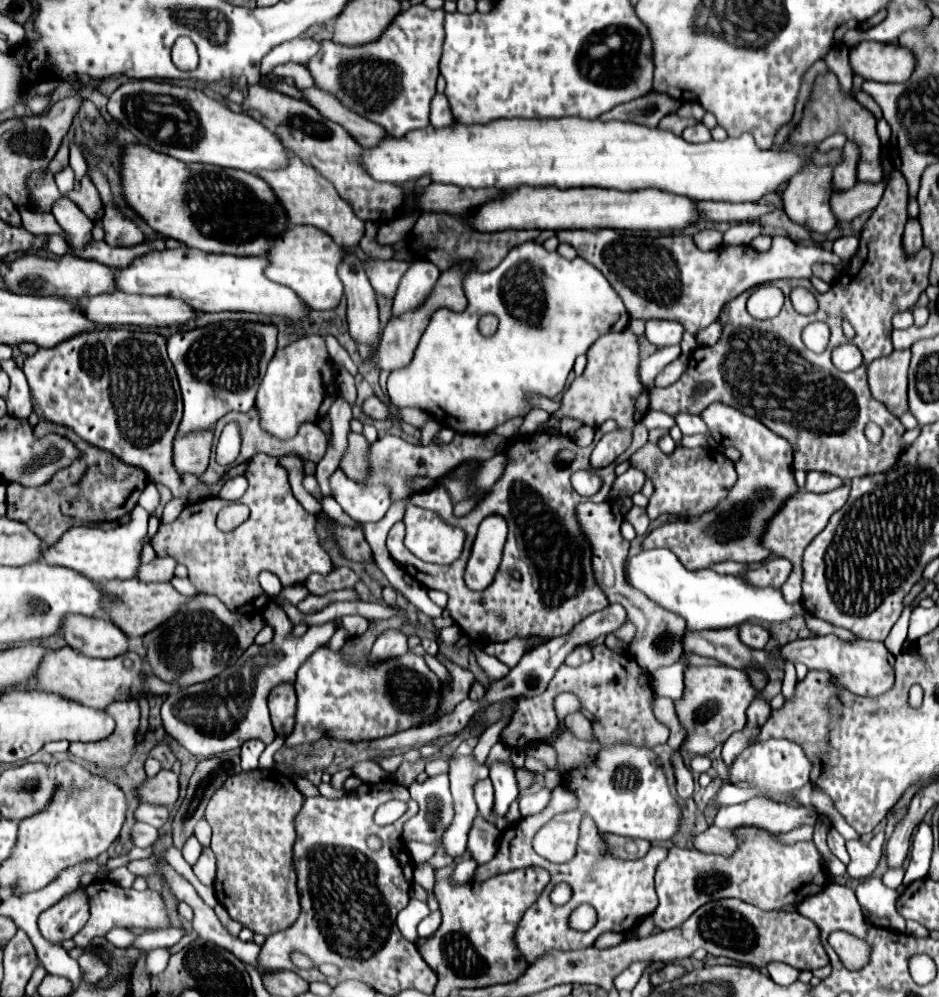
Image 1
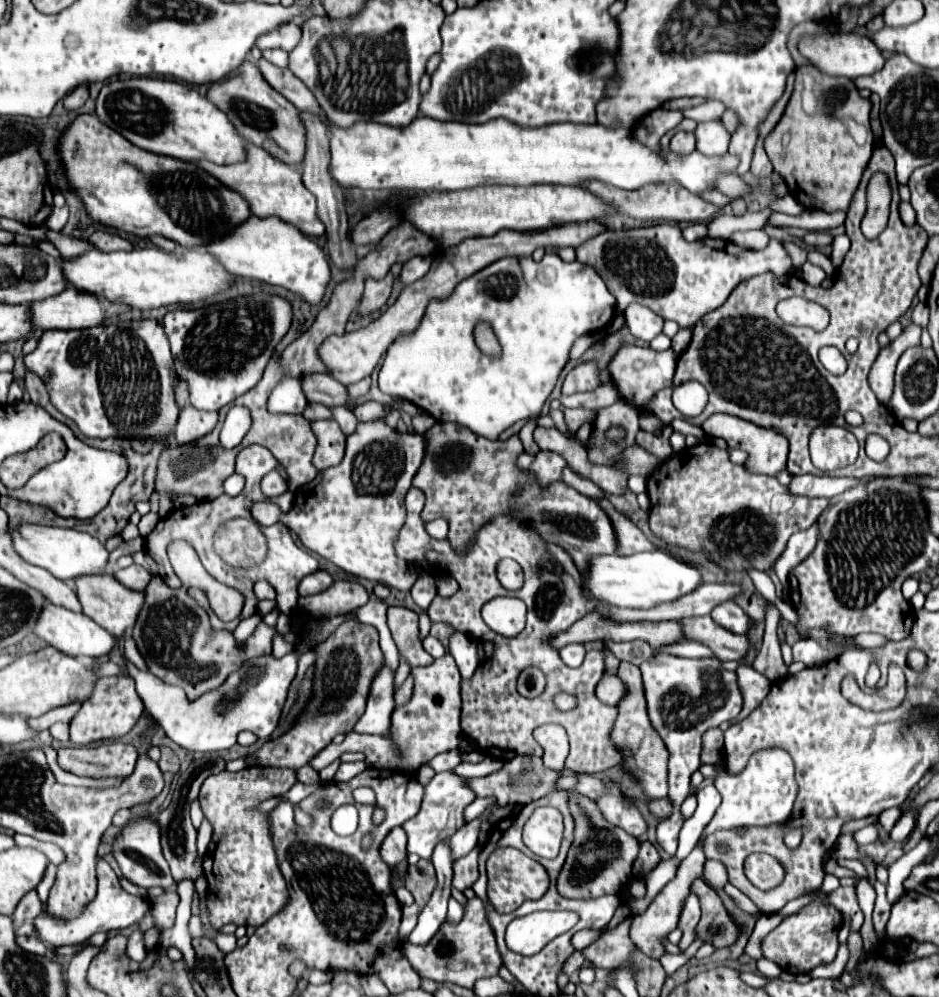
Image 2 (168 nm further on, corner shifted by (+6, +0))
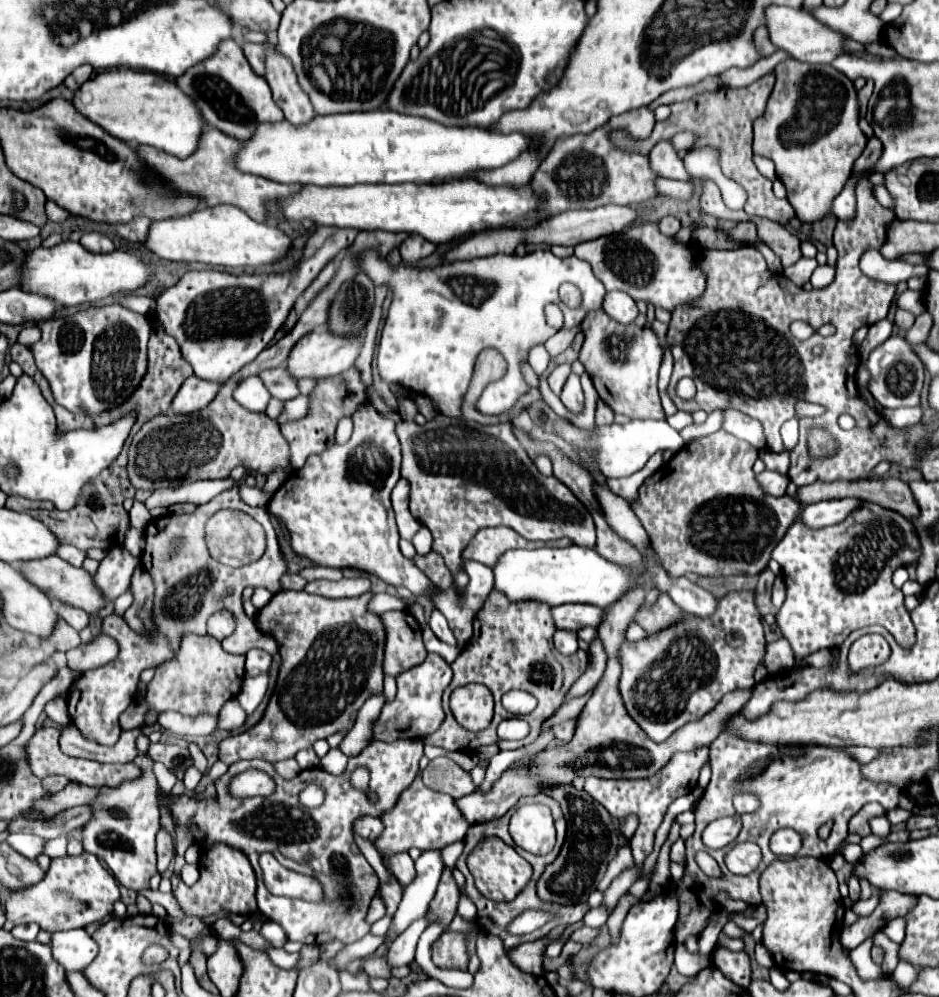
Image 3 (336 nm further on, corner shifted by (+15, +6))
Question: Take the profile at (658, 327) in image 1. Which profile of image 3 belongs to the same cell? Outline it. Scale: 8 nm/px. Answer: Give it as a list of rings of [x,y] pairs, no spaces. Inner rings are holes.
[[[623,291],[607,293],[605,301],[603,301],[603,311],[611,319],[615,319],[615,321],[619,321],[623,325],[633,323],[637,319],[637,315],[639,315],[639,309],[637,309],[635,301],[627,293],[623,293]]]

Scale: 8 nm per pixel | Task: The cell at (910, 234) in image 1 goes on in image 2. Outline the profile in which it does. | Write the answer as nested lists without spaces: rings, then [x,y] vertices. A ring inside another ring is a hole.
[[[900,203],[898,205],[898,211],[900,211],[900,217],[902,217],[902,221],[906,223],[906,225],[914,225],[916,223],[916,213],[914,213],[914,209],[912,209],[912,205],[910,203]]]

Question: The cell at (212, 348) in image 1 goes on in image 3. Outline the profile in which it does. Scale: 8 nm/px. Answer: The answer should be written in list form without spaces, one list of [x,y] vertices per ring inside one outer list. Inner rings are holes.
[[[317,227],[303,249],[303,259],[289,273],[235,277],[221,271],[189,271],[157,299],[157,321],[165,333],[175,337],[193,373],[199,379],[223,387],[233,373],[249,365],[269,345],[277,329],[285,323],[297,297],[341,249],[345,251],[355,241],[357,233],[359,229]]]

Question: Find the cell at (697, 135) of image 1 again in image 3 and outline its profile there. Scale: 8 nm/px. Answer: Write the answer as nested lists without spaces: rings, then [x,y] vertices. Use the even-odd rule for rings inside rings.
[[[669,139],[659,141],[659,143],[651,149],[649,159],[651,159],[653,171],[657,171],[661,177],[679,179],[679,181],[691,181],[691,179],[693,179],[693,177],[687,173],[685,165],[683,165],[683,159],[677,155],[677,151],[673,149],[673,145],[671,145]]]

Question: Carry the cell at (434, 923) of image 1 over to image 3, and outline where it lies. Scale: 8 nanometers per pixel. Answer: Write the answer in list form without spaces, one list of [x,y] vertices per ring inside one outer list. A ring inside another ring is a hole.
[[[423,915],[421,919],[417,919],[417,923],[411,923],[411,925],[391,943],[391,951],[389,951],[389,965],[391,965],[391,967],[409,965],[409,963],[413,961],[417,941],[419,941],[419,937],[421,937],[421,933],[425,931],[427,925],[429,925],[429,919],[427,919],[427,915]]]

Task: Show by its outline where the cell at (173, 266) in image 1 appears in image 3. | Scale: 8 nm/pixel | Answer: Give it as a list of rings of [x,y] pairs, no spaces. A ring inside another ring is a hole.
[[[63,241],[51,249],[37,247],[29,251],[25,269],[21,271],[25,277],[23,285],[27,285],[27,291],[39,293],[67,307],[101,301],[111,295],[135,293],[137,289],[145,287],[153,277],[153,271],[133,253],[127,251],[91,253],[81,243],[75,241]]]

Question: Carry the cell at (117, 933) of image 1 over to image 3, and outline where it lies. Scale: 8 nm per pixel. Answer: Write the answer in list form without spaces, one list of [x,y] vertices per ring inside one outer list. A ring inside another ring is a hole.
[[[85,929],[59,931],[51,935],[51,949],[65,971],[83,971],[97,955],[97,943]]]

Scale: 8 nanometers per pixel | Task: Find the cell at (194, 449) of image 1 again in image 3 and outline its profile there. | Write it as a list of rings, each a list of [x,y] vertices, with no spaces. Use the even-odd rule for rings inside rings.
[[[191,375],[189,379],[185,379],[181,389],[177,391],[177,395],[171,403],[171,411],[177,415],[201,411],[209,405],[209,401],[215,399],[217,391],[219,391],[217,383],[209,383],[209,381],[203,381],[203,379],[197,379],[195,375]]]

